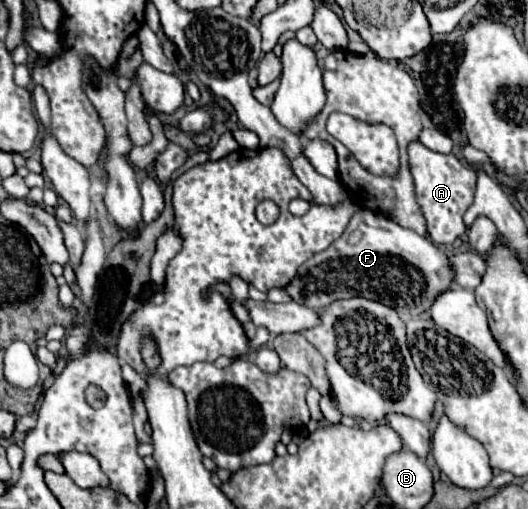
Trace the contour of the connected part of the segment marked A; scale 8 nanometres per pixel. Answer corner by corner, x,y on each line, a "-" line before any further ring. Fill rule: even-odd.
412,141
408,145
408,155
410,155
410,173
414,177
416,201
426,219
428,235
436,245
450,245
466,231
464,213
472,205
472,189
478,173
452,153
450,155
434,153
420,141

